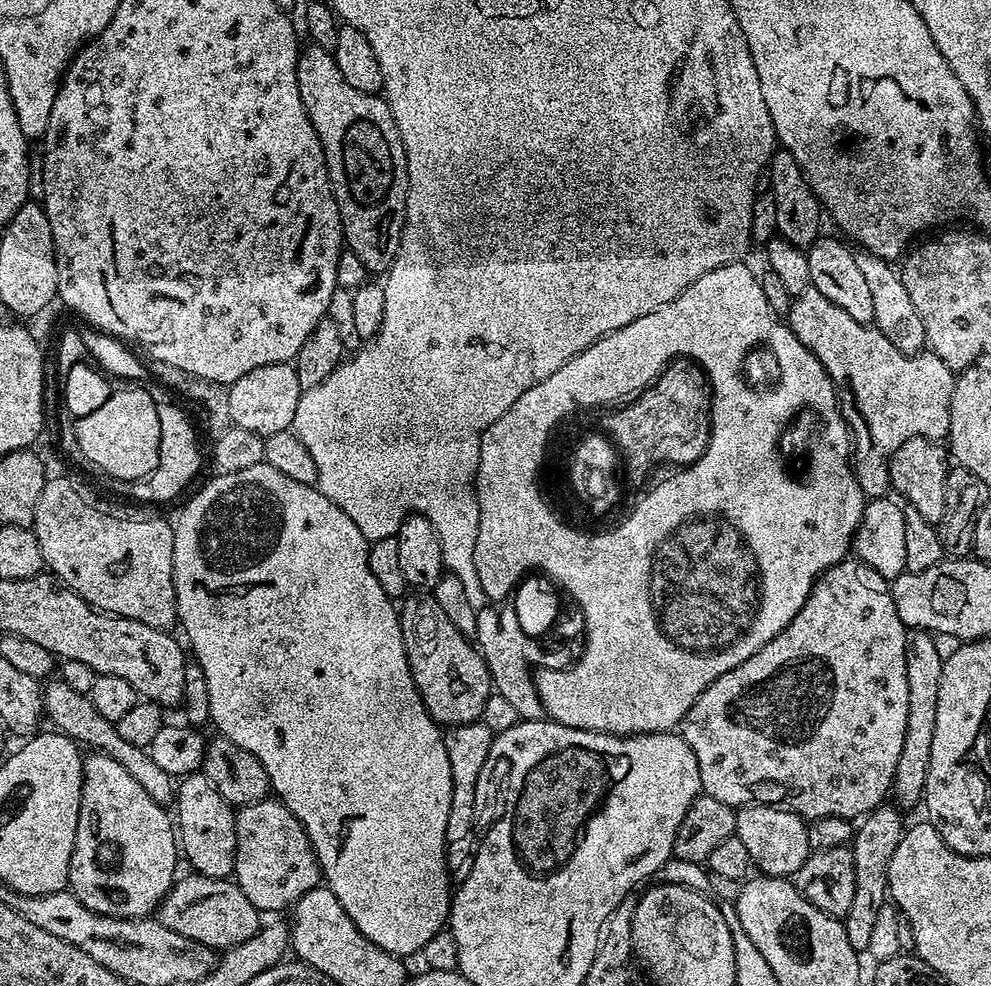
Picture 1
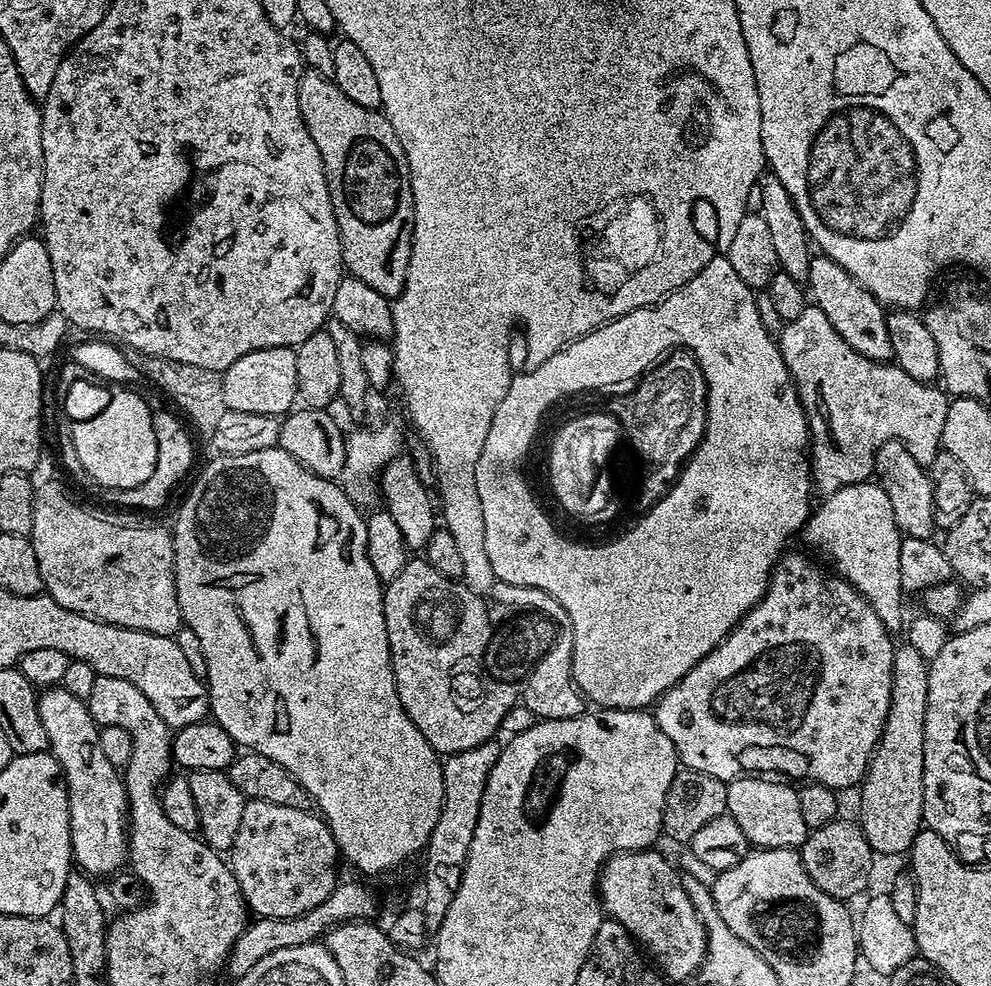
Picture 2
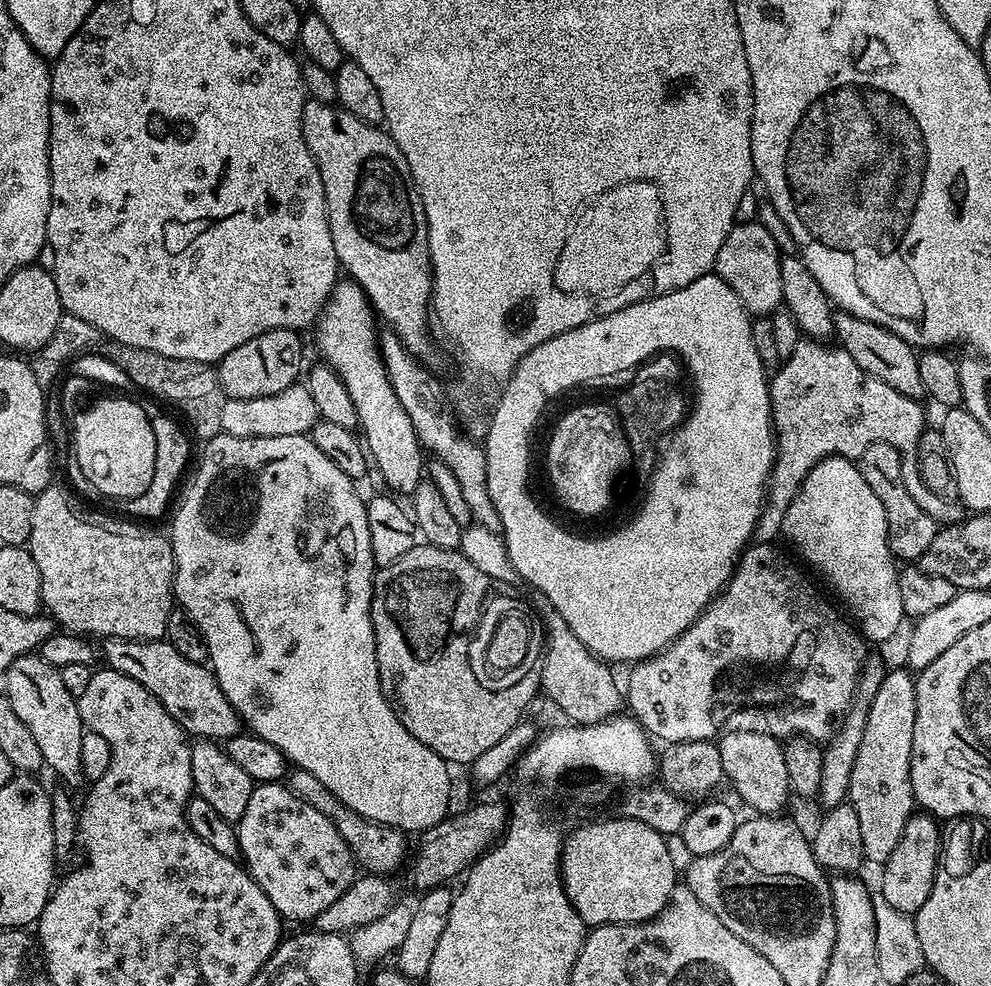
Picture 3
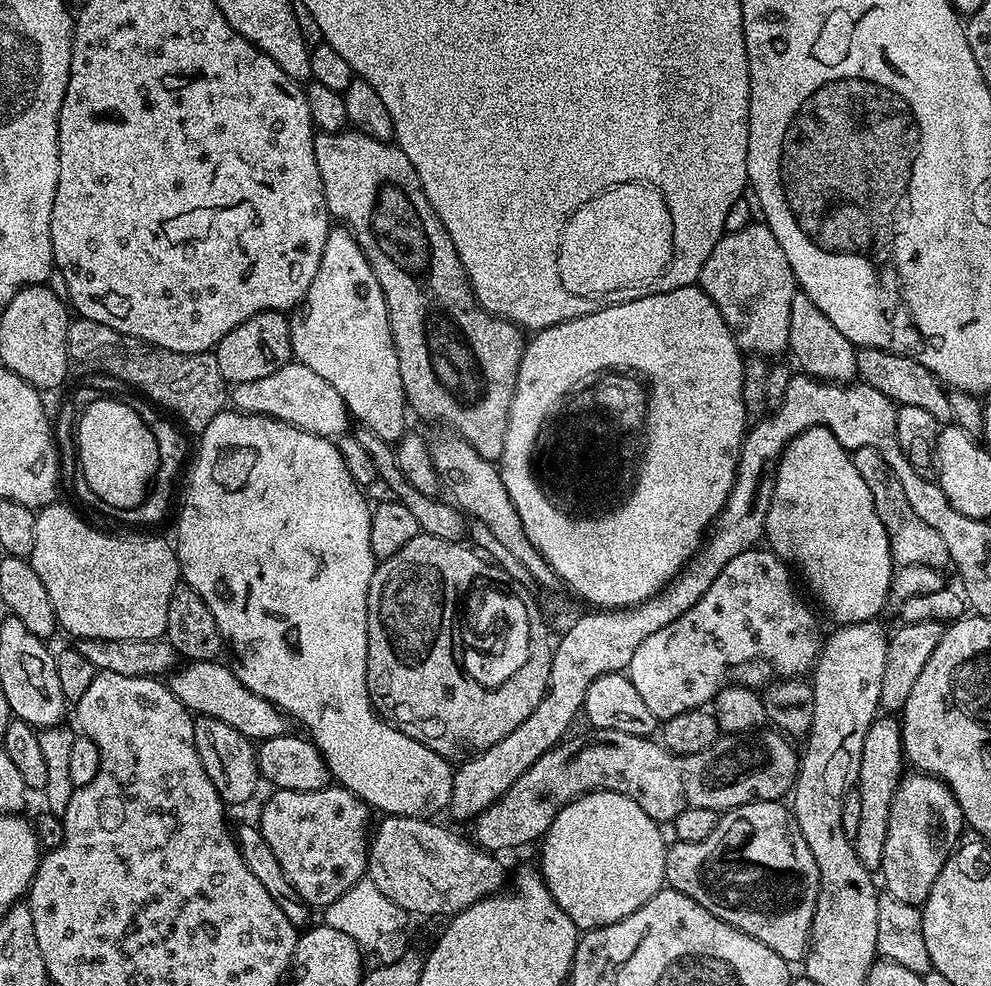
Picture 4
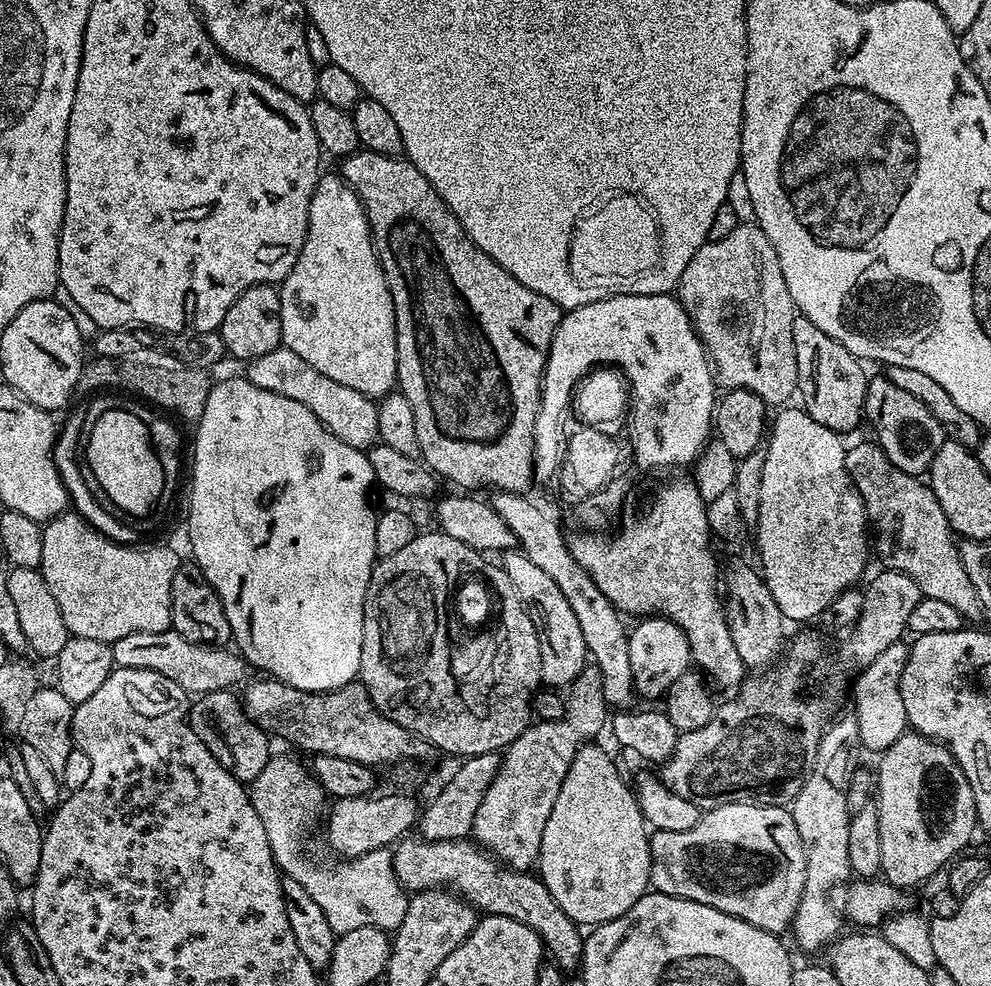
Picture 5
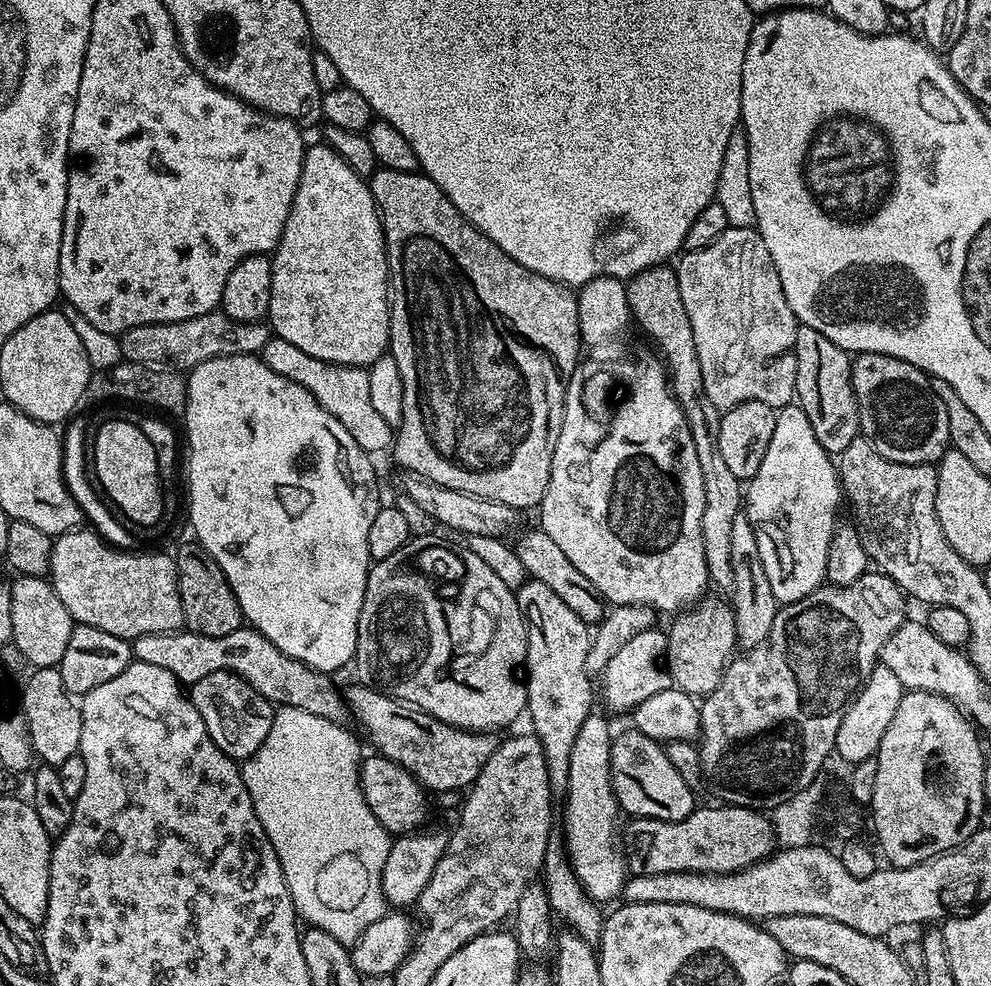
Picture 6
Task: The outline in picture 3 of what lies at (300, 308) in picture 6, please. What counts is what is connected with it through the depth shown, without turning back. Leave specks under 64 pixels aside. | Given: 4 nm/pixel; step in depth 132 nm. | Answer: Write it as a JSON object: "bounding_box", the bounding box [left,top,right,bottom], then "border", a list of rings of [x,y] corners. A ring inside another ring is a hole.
{"bounding_box":[316,279,426,494],"border":[[[341,279],[332,289],[328,303],[319,317],[320,333],[316,340],[320,343],[321,354],[324,355],[321,357],[340,375],[354,402],[354,410],[360,419],[358,428],[375,471],[376,468],[380,471],[386,487],[393,488],[388,490],[411,494],[425,475],[426,452],[414,434],[410,414],[402,410],[402,402],[398,402],[398,394],[394,394],[394,386],[390,386],[390,378],[380,358],[378,338],[372,320],[374,321],[374,309],[368,303],[368,295],[355,280]]]}

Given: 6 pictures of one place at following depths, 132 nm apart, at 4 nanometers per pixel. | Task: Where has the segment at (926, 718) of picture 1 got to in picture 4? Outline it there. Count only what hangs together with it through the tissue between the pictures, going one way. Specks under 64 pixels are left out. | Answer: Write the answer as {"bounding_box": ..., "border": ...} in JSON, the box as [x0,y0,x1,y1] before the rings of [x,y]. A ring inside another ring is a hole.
{"bounding_box":[854,714,906,870],"border":[[[892,714],[877,715],[870,730],[866,730],[866,742],[862,742],[862,762],[858,781],[862,814],[858,821],[858,834],[854,838],[858,858],[862,866],[869,870],[879,869],[882,862],[882,850],[886,850],[886,828],[890,826],[890,806],[905,772],[906,761],[900,721]]]}

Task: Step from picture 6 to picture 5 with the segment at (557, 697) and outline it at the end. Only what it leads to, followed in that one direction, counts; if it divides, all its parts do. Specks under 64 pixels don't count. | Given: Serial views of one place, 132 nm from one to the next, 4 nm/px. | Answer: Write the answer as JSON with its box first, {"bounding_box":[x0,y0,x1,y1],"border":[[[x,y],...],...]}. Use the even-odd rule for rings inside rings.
{"bounding_box":[502,550,589,689],"border":[[[510,550],[503,555],[502,565],[507,577],[520,595],[520,601],[528,610],[528,616],[536,627],[540,643],[540,678],[545,685],[563,689],[571,685],[589,659],[586,638],[582,638],[582,626],[578,626],[578,618],[574,618],[574,610],[570,610],[570,602],[566,602],[566,594],[558,590],[558,582],[550,578],[544,570],[539,569],[521,551]]]}

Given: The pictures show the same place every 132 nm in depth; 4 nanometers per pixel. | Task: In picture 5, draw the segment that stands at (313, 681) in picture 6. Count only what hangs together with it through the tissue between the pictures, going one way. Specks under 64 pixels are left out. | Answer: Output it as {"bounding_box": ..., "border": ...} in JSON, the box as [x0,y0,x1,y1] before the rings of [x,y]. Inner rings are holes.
{"bounding_box":[110,632,250,694],"border":[[[135,632],[126,634],[126,638],[118,638],[110,646],[112,650],[112,663],[116,668],[133,668],[134,670],[154,670],[184,688],[188,694],[203,694],[206,692],[223,692],[225,690],[235,689],[235,684],[243,685],[249,679],[250,665],[239,651],[231,650],[224,646],[209,646],[207,644],[195,644],[186,642],[182,634],[173,632]]]}

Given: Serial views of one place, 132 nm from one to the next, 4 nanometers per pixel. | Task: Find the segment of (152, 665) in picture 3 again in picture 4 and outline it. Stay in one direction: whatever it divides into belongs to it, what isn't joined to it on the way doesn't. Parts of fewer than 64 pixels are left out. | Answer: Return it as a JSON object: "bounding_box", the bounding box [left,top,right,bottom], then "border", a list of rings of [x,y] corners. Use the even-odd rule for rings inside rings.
{"bounding_box":[170,660,289,742],"border":[[[198,660],[183,666],[171,673],[170,687],[184,707],[197,717],[226,722],[226,726],[234,726],[234,730],[253,742],[283,736],[289,731],[285,713],[269,700],[263,700],[258,694],[246,690],[231,667],[223,668],[216,660]]]}

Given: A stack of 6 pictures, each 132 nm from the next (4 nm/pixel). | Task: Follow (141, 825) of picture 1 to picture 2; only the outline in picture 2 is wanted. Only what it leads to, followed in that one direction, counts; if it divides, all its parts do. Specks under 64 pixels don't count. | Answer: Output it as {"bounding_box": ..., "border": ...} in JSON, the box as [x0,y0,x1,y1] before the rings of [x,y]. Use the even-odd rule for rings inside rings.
{"bounding_box":[37,686,128,878],"border":[[[53,686],[45,688],[37,699],[38,718],[42,718],[42,727],[46,730],[48,751],[60,764],[60,769],[68,791],[68,821],[72,835],[72,859],[79,871],[92,878],[105,878],[121,871],[128,858],[128,833],[126,817],[128,815],[128,795],[124,792],[121,773],[102,755],[102,746],[98,746],[100,728],[90,714],[87,703],[65,688]]]}

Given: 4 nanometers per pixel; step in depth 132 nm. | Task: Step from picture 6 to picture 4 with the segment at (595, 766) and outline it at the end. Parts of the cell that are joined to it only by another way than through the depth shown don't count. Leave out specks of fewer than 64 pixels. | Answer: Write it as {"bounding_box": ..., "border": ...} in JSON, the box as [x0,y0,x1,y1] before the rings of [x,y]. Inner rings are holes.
{"bounding_box":[538,792,668,930],"border":[[[588,792],[558,810],[538,844],[538,871],[577,930],[610,926],[665,887],[668,848],[660,828],[634,798],[617,792]]]}

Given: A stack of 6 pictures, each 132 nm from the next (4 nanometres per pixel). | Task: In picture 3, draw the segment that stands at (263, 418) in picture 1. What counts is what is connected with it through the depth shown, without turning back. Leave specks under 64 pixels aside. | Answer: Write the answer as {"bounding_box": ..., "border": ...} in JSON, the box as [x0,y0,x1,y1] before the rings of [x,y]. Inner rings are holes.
{"bounding_box":[216,328,304,400],"border":[[[294,328],[266,330],[250,342],[242,342],[235,350],[230,350],[218,361],[216,377],[220,380],[220,389],[229,400],[234,398],[266,398],[278,394],[291,384],[297,383],[302,376],[300,363],[304,360],[304,344],[300,341],[301,333]]]}

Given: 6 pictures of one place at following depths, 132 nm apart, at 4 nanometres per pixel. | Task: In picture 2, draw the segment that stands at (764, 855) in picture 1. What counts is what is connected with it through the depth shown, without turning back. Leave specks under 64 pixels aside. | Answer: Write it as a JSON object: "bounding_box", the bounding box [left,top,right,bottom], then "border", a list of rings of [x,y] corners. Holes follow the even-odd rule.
{"bounding_box":[726,774,810,849],"border":[[[741,774],[727,781],[726,806],[727,815],[738,822],[742,834],[746,834],[749,845],[762,848],[795,848],[799,849],[810,829],[802,819],[798,798],[799,791],[791,788],[783,779],[767,780],[764,776],[747,776]]]}

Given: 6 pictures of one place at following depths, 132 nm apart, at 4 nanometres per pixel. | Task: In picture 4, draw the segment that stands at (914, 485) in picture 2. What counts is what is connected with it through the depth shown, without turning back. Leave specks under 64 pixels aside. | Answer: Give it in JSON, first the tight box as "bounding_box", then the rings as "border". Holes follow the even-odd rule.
{"bounding_box":[851,448,949,570],"border":[[[858,448],[851,453],[854,466],[858,466],[858,474],[870,486],[870,494],[874,498],[874,510],[878,510],[878,518],[882,518],[882,526],[888,535],[893,561],[897,565],[917,564],[941,570],[949,567],[948,551],[942,537],[922,522],[918,514],[914,514],[910,501],[906,499],[906,490],[898,482],[898,478],[886,466],[886,462],[873,448]]]}

